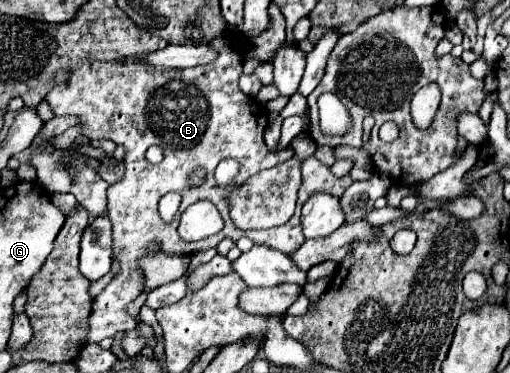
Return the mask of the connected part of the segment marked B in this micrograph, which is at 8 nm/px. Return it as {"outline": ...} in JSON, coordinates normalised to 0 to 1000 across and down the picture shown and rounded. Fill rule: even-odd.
{"outline":[[[425,97],[410,113],[414,129],[425,134],[425,155],[410,172],[398,177],[378,177],[378,182],[351,182],[351,188],[320,188],[320,182],[265,182],[265,172],[241,177],[225,166],[194,166],[182,161],[178,172],[155,172],[155,182],[143,182],[139,204],[116,225],[116,236],[104,236],[88,268],[100,284],[100,300],[108,311],[127,311],[127,306],[147,306],[159,316],[163,327],[163,359],[175,375],[190,375],[190,370],[214,370],[225,386],[241,386],[245,391],[245,477],[222,499],[214,499],[210,525],[210,574],[218,584],[222,601],[222,660],[225,660],[225,692],[237,702],[237,729],[233,740],[222,745],[222,756],[186,799],[182,815],[182,836],[178,836],[178,858],[175,858],[175,917],[198,917],[202,906],[218,906],[229,890],[245,890],[245,885],[261,885],[269,874],[265,853],[249,836],[249,815],[261,810],[280,767],[284,767],[284,735],[276,718],[276,692],[288,681],[327,681],[327,686],[371,686],[406,665],[422,665],[437,638],[453,638],[457,649],[465,649],[473,633],[488,633],[500,654],[516,654],[516,660],[531,660],[555,681],[575,681],[578,670],[590,665],[590,654],[598,649],[598,633],[590,622],[590,595],[586,595],[586,574],[590,574],[590,552],[622,515],[645,515],[653,525],[665,531],[665,520],[676,515],[680,493],[688,493],[684,472],[673,477],[657,477],[641,445],[625,440],[618,418],[602,424],[592,440],[592,491],[584,512],[582,550],[578,568],[567,595],[551,609],[535,609],[518,617],[469,617],[465,606],[457,606],[453,584],[449,584],[449,520],[445,509],[429,509],[418,493],[418,456],[422,445],[437,429],[437,424],[461,424],[473,440],[469,472],[461,483],[457,499],[473,499],[484,477],[508,466],[512,456],[535,450],[547,434],[571,424],[576,408],[573,399],[559,399],[547,408],[527,408],[520,397],[516,381],[516,349],[524,338],[524,316],[520,316],[520,290],[508,284],[496,263],[480,257],[469,236],[469,209],[473,209],[473,177],[476,177],[476,155],[480,155],[480,134],[465,123],[465,113],[480,113],[476,102],[457,102],[457,97]],[[292,391],[316,391],[320,397],[320,434],[316,440],[292,440],[284,424],[284,402]],[[382,450],[398,450],[402,456],[402,488],[386,504],[371,499],[371,472],[382,461]],[[327,515],[351,515],[359,525],[351,568],[343,579],[343,590],[335,601],[316,606],[316,584],[308,574],[308,542],[320,520]],[[382,536],[414,536],[437,590],[441,606],[429,627],[418,627],[410,638],[398,638],[390,649],[359,649],[347,627],[347,601],[351,601],[351,579],[359,574],[359,558],[367,558],[371,547],[378,547]]]}

